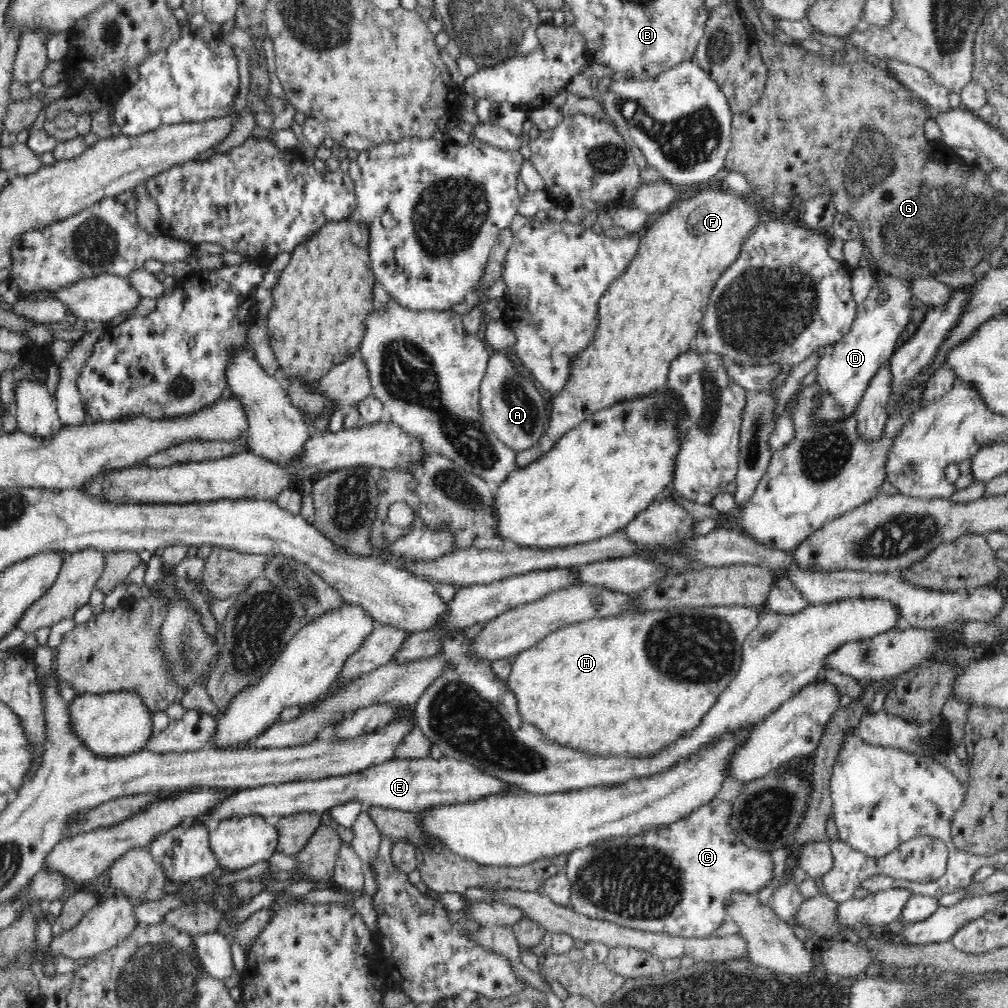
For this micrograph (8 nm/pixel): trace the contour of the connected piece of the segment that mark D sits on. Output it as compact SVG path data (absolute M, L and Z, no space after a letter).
M882 274L876 288L872 287L865 301L858 305L858 316L854 318L849 334L837 346L831 347L830 354L822 356L817 365L816 381L820 382L825 397L822 398L822 410L814 412L814 423L836 422L856 412L867 384L884 363L889 362L898 346L898 338L910 322L914 310L910 281Z

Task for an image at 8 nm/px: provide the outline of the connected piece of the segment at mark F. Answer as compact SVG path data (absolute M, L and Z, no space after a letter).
M706 190L702 194L694 194L694 198L679 199L649 221L644 232L640 233L636 256L598 301L598 328L595 330L594 342L571 362L570 377L562 390L551 397L548 430L534 446L517 452L516 469L536 462L566 431L572 430L596 411L610 409L634 398L646 398L665 388L670 362L678 358L679 354L686 354L694 345L715 282L722 271L735 261L742 242L760 222L760 210L762 207L758 208L754 204L752 207L738 194Z

